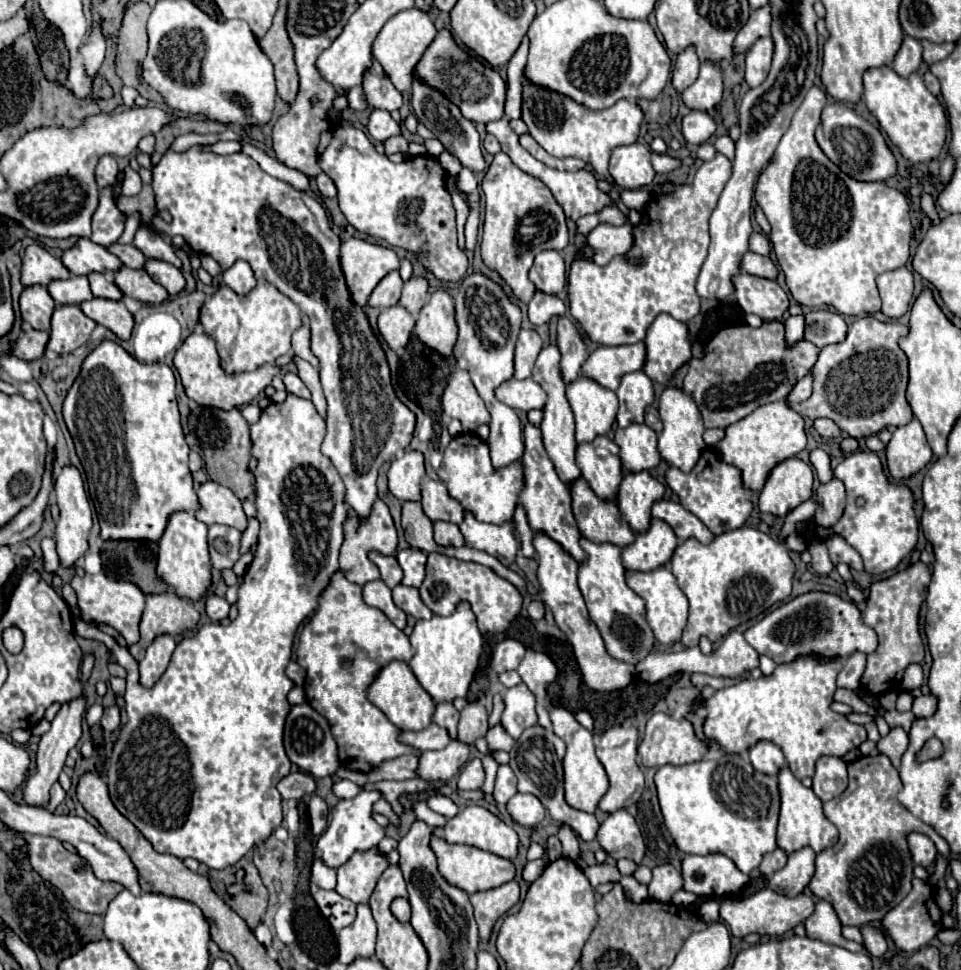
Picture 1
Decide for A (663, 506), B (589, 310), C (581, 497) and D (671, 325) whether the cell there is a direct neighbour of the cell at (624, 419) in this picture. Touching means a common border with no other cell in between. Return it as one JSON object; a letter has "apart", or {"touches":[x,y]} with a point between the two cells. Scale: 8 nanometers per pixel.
{"A":"apart","B":"apart","C":"apart","D":{"touches":[648,376]}}

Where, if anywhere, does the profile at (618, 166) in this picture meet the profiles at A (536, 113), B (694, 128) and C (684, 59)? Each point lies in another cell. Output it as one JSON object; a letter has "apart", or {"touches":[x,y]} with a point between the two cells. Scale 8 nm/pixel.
{"A":{"touches":[610,154]},"B":"apart","C":"apart"}

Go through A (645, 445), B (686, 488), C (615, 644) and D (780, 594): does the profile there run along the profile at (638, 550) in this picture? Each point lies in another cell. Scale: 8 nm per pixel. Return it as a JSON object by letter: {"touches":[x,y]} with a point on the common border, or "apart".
{"A":"apart","B":"apart","C":{"touches":[621,560]},"D":{"touches":[673,553]}}

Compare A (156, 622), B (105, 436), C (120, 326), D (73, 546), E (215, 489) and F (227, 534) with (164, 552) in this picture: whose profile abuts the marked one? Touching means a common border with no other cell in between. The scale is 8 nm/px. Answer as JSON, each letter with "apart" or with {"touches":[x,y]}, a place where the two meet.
{"A":{"touches":[181,595]},"B":{"touches":[169,517]},"C":"apart","D":"apart","E":{"touches":[199,519]},"F":{"touches":[208,547]}}

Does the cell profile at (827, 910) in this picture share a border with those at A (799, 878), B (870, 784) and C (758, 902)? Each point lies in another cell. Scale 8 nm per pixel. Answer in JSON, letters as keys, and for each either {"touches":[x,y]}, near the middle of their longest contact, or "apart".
{"A":"apart","B":{"touches":[834,909]},"C":{"touches":[811,913]}}

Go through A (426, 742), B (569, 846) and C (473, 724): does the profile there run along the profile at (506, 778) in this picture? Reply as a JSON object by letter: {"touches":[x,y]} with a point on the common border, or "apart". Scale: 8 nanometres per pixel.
{"A":"apart","B":"apart","C":"apart"}

